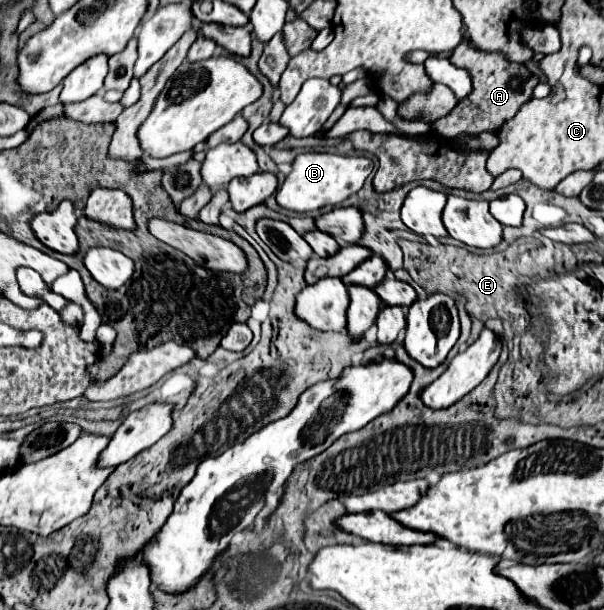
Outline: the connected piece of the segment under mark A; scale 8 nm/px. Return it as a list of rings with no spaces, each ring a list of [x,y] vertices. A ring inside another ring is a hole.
[[[467,39],[453,51],[451,63],[471,73],[471,79],[475,81],[475,93],[471,93],[467,101],[457,103],[449,115],[433,123],[433,129],[447,139],[455,139],[459,135],[477,137],[479,133],[485,131],[497,131],[531,99],[531,93],[539,83],[539,77],[529,69],[525,69],[525,65],[511,63],[497,53],[477,53],[477,49],[471,49],[471,45],[467,45]]]

